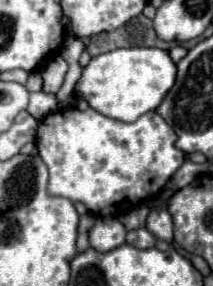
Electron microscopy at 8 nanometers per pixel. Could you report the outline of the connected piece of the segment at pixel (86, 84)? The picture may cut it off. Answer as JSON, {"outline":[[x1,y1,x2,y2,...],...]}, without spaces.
{"outline":[[154,47,114,49,90,59,74,85,74,95,84,99,92,109,106,117,134,121,160,105,166,91,174,85,174,75,176,65,170,59,168,51]]}

